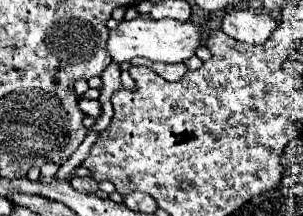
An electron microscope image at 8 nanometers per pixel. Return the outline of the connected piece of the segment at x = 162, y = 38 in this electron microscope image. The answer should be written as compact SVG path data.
M135 18L135 20L121 20L117 28L109 32L107 40L107 50L115 64L131 62L133 58L149 58L153 62L165 62L165 64L175 64L175 62L185 62L195 54L195 48L201 44L201 30L193 22L179 22L171 18L163 20L153 20L153 18Z

